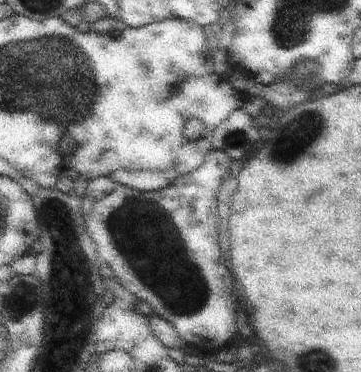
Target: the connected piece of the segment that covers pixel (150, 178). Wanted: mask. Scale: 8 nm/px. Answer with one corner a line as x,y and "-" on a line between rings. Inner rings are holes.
115,170
109,176
120,184
141,191
159,191
173,183
173,176
164,171

